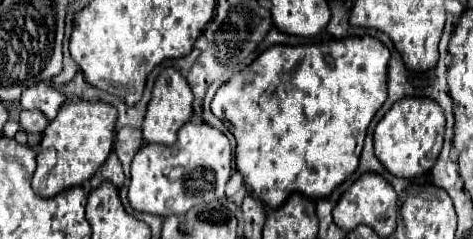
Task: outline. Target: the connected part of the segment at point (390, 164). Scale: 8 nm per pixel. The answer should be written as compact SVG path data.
M406 98L386 112L374 130L374 152L382 166L398 178L426 174L438 160L444 142L444 112L434 100Z

